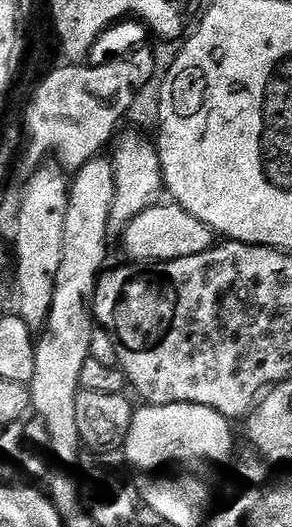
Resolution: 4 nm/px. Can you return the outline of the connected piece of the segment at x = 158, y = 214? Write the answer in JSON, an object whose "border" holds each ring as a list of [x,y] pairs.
{"border":[[[164,201],[147,206],[145,210],[138,212],[138,216],[131,218],[122,227],[124,250],[132,257],[129,259],[133,263],[147,264],[178,260],[182,256],[194,256],[212,249],[214,231],[206,224],[202,224],[202,220],[198,220],[198,216],[192,216],[190,212],[186,212],[186,208],[182,208],[177,202]]]}

